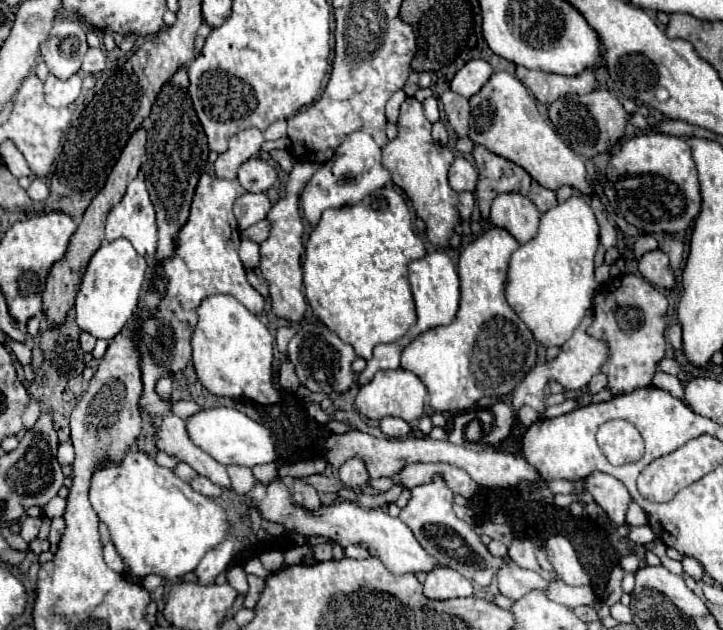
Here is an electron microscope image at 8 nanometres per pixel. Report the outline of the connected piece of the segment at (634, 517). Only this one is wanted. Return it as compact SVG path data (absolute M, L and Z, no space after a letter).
M631 502L629 512L627 512L627 522L629 522L631 526L645 526L645 524L647 524L647 516L645 516L643 508L641 508L637 502Z

